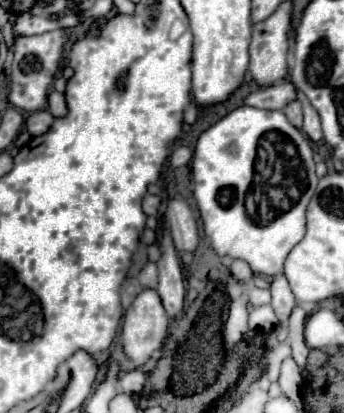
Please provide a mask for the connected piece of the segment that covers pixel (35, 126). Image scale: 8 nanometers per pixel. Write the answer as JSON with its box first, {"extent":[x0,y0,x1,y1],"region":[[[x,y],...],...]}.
{"extent":[26,112,54,136],"region":[[[34,112],[26,120],[26,130],[30,136],[40,136],[52,128],[52,122],[54,122],[54,116],[50,112]]]}

